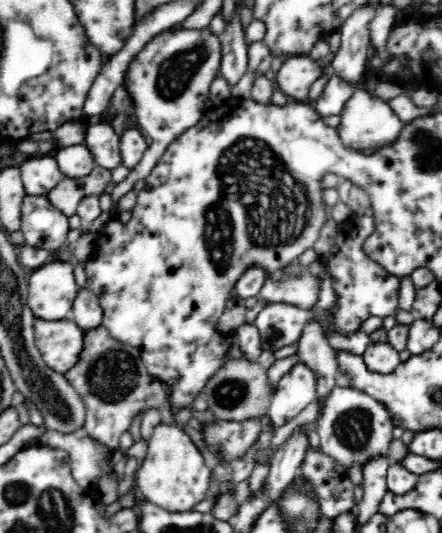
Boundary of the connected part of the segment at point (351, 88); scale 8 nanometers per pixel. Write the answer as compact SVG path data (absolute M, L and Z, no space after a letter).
M337 75L330 78L330 82L324 93L316 100L316 110L322 118L332 115L339 115L343 112L344 106L350 97L354 96L357 88L362 87L362 81L357 87L356 83L348 83Z

